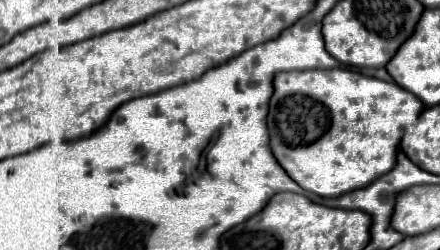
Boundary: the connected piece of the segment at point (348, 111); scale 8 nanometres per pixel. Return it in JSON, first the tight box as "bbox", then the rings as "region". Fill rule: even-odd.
{"bbox":[268,69,424,197],"region":[[[312,69],[286,71],[274,75],[274,95],[268,111],[270,147],[284,171],[304,189],[320,197],[338,197],[370,185],[394,167],[396,149],[406,127],[422,113],[424,105],[410,91],[396,83],[360,75],[350,69]]]}

